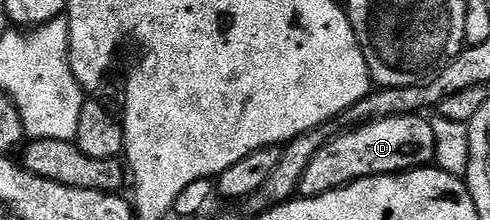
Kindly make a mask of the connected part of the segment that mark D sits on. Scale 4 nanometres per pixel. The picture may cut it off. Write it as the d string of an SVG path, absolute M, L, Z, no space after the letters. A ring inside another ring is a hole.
M424 114L396 115L386 119L375 119L372 123L362 123L361 126L342 130L326 141L323 149L311 157L311 165L301 178L300 194L306 199L314 199L323 193L338 191L349 183L357 183L360 179L370 179L376 175L399 175L402 171L416 171L419 167L430 166L436 157L435 134L432 125Z

